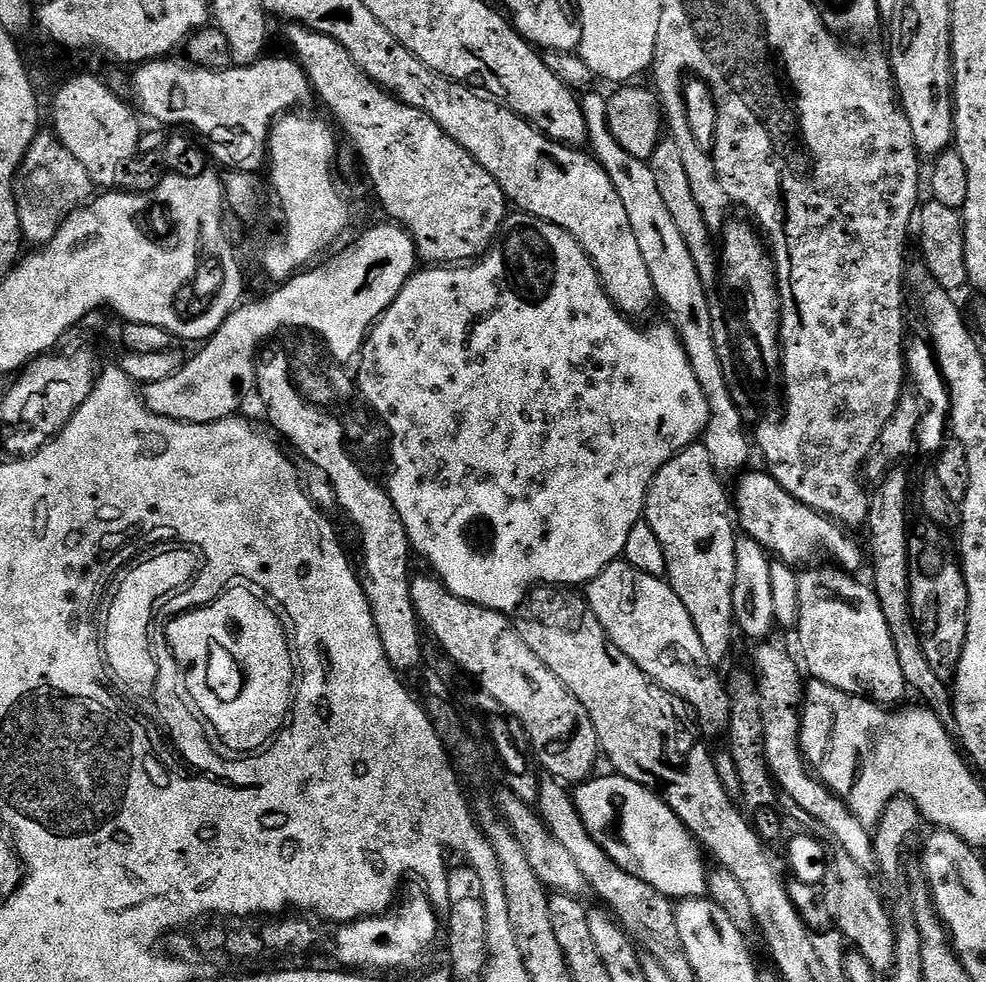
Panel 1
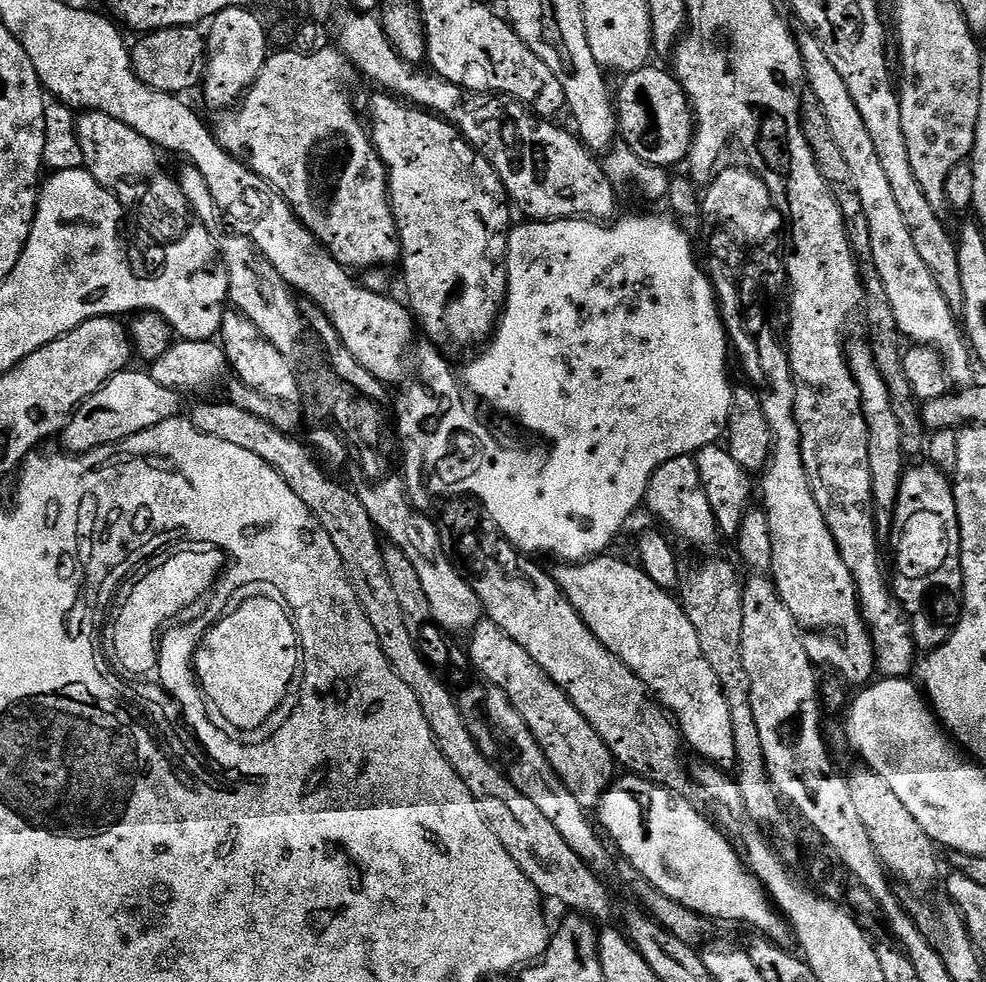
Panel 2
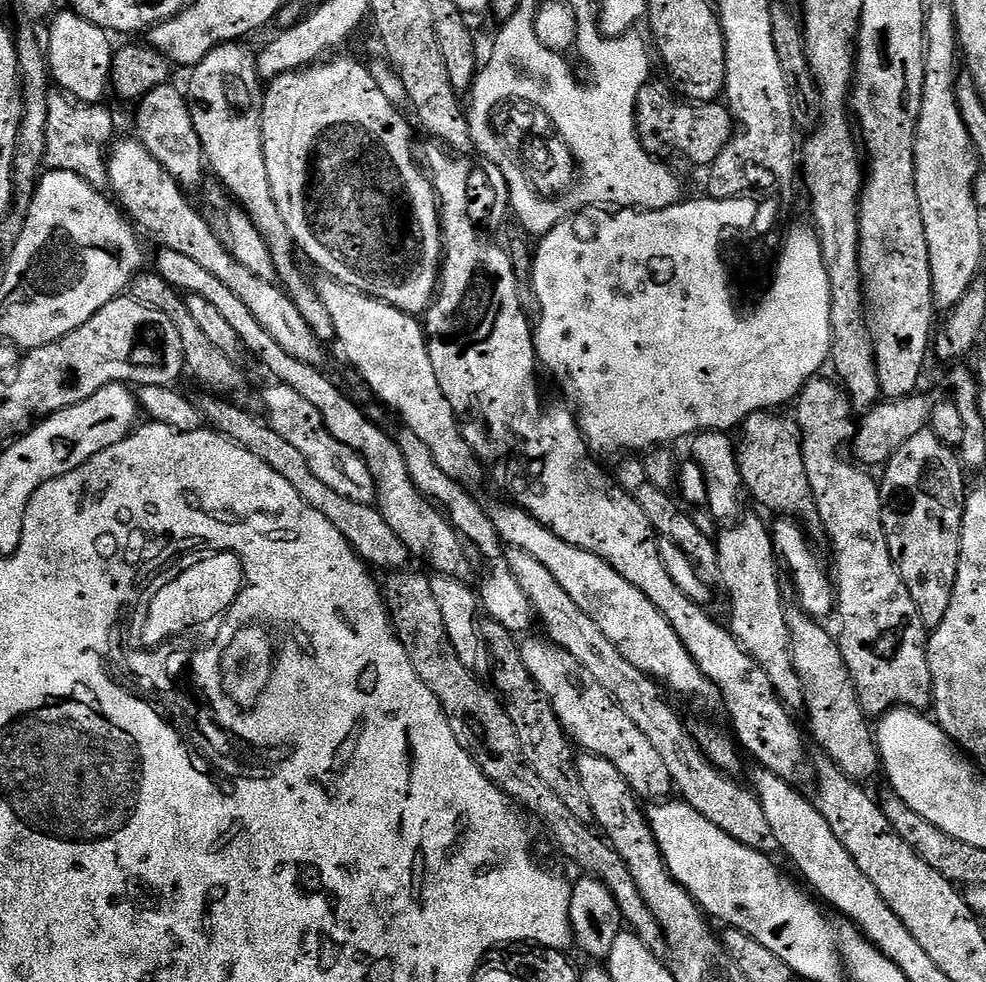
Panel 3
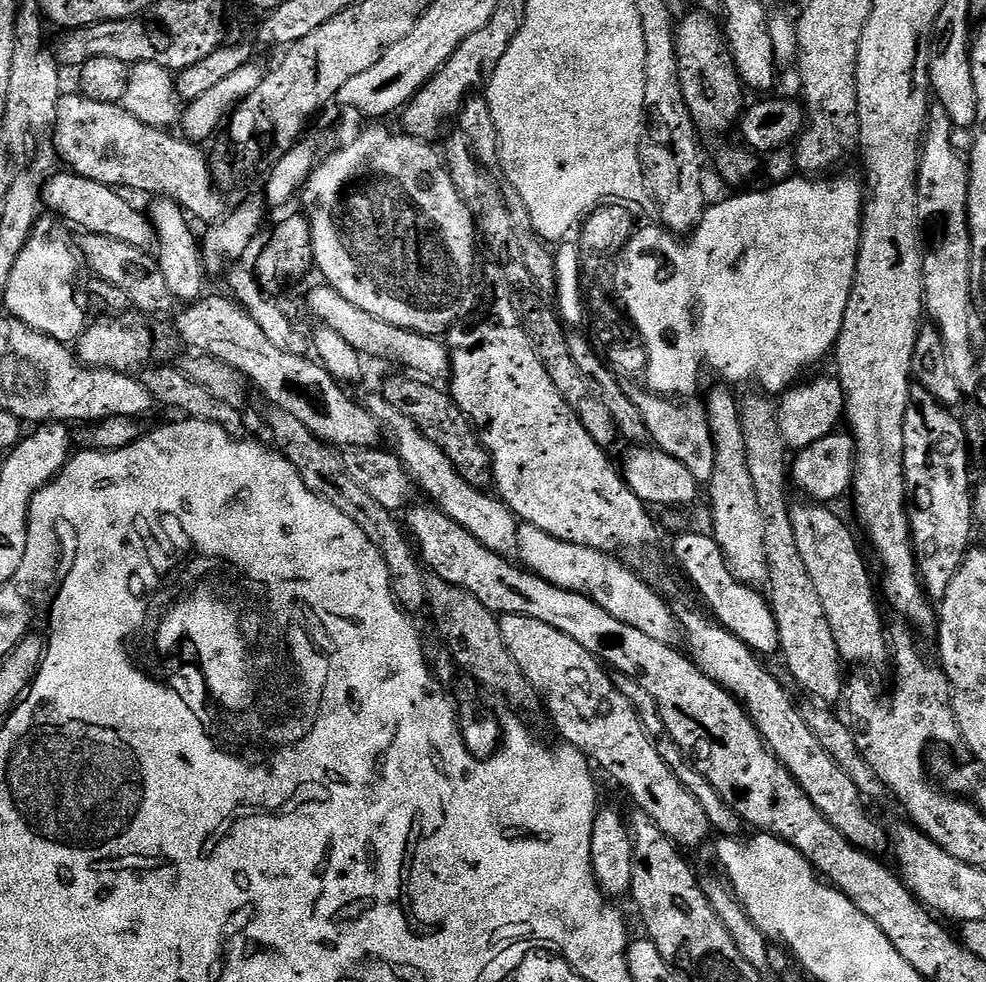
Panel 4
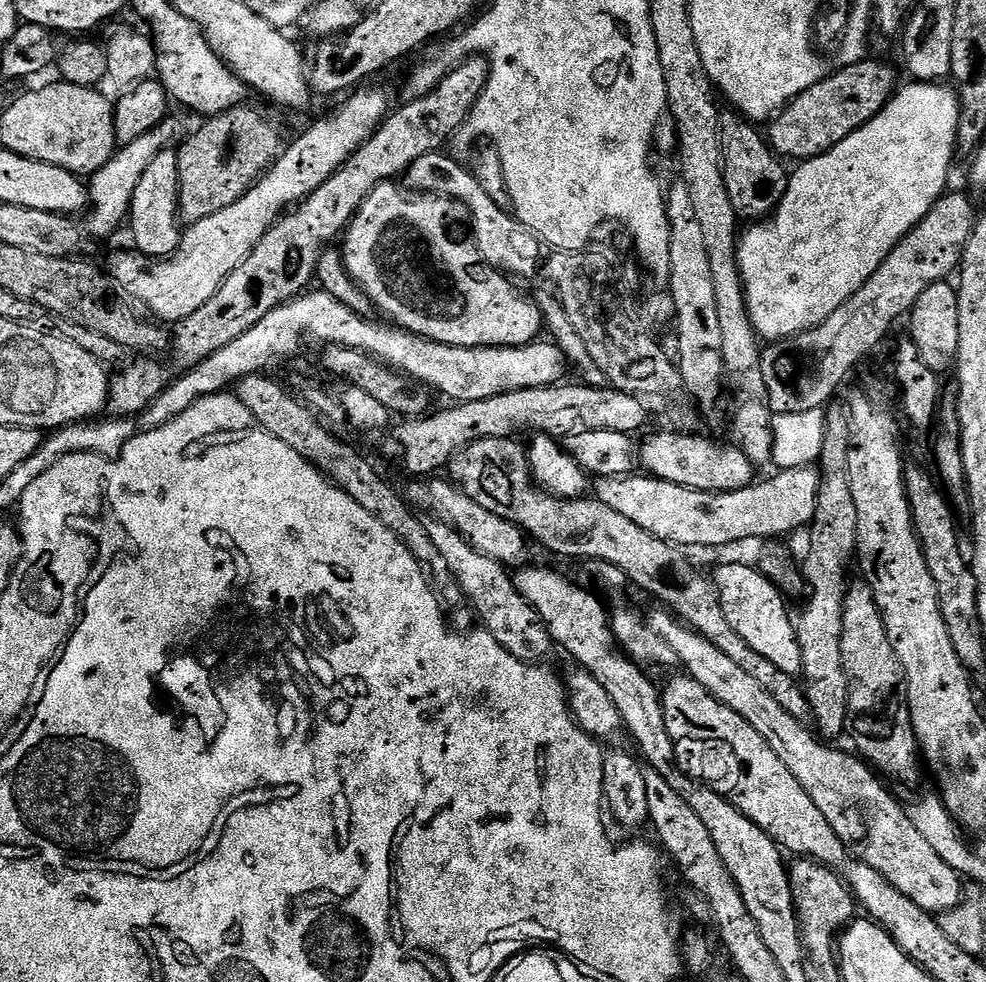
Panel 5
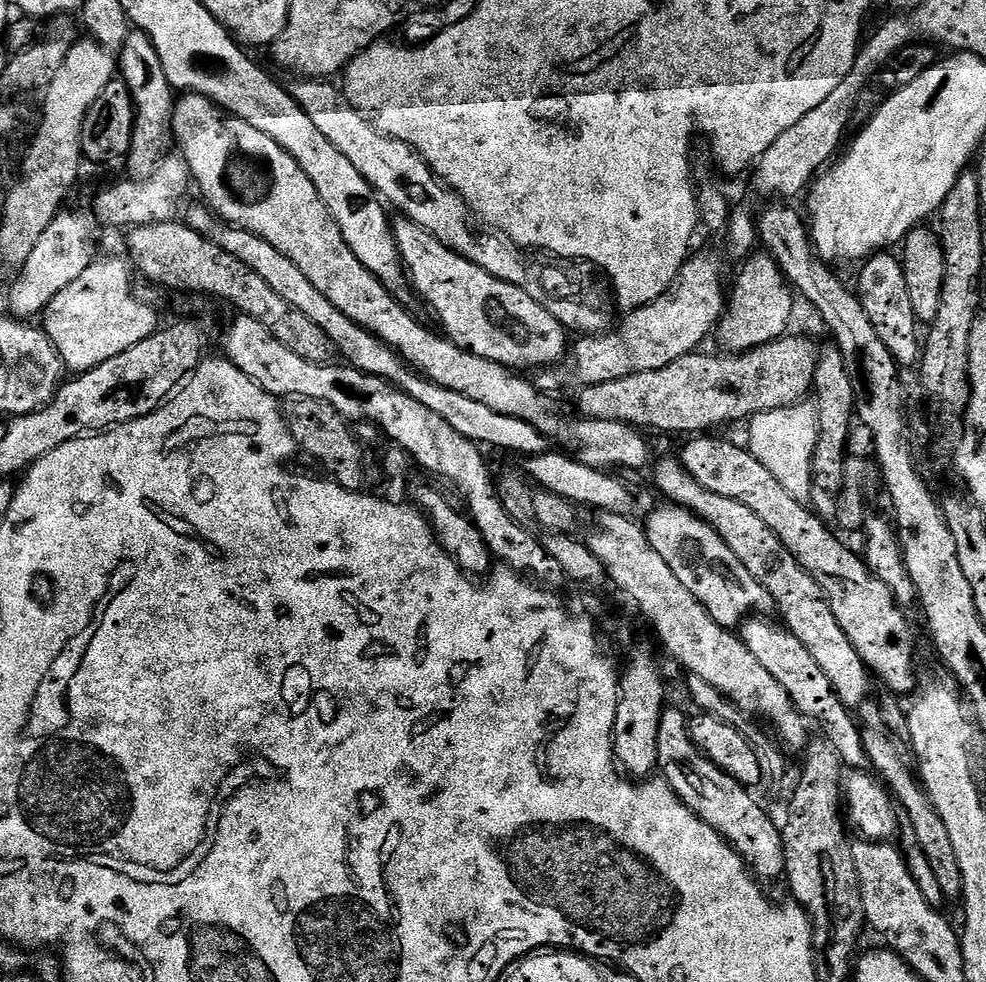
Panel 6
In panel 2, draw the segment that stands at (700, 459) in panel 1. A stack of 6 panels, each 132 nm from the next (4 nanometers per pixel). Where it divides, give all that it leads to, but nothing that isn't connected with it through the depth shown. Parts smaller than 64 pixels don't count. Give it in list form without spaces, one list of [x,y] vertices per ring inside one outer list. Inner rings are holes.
[[[692,456],[670,458],[670,462],[654,470],[648,487],[646,508],[649,508],[665,524],[663,527],[677,541],[678,539],[685,540],[696,548],[712,548],[716,540],[721,539],[720,528],[716,525],[714,518],[714,510],[710,510],[710,498],[706,498],[704,483]]]

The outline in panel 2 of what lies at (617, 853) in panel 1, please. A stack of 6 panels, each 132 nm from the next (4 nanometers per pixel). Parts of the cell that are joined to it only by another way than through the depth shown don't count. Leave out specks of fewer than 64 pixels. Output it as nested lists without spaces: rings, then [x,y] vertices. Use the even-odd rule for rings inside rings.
[[[624,774],[615,781],[613,787],[600,799],[598,824],[608,831],[607,839],[616,843],[619,855],[633,864],[639,876],[652,883],[667,898],[694,911],[699,916],[707,917],[712,922],[733,920],[736,924],[749,924],[752,930],[763,934],[770,940],[783,941],[777,909],[767,892],[758,882],[739,851],[732,849],[732,844],[688,801],[683,795],[671,792],[668,788],[659,788],[641,780],[639,776]]]

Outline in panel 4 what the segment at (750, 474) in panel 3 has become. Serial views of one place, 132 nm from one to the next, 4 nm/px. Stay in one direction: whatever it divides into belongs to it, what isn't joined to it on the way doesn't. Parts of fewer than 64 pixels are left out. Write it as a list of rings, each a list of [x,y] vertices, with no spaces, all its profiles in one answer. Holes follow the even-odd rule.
[[[820,502],[793,503],[792,525],[798,550],[802,554],[802,563],[810,573],[810,579],[818,590],[818,598],[826,610],[826,622],[834,634],[834,642],[840,651],[841,661],[852,664],[869,664],[876,668],[879,664],[889,663],[890,636],[884,632],[884,620],[880,617],[880,608],[876,605],[878,592],[872,589],[872,580],[868,577],[868,564],[860,553],[860,544],[856,536],[844,525],[840,516],[831,512],[831,507]]]

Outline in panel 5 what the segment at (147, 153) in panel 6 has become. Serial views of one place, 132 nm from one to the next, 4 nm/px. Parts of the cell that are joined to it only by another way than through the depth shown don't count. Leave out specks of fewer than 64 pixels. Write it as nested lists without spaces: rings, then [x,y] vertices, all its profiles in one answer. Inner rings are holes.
[[[165,150],[160,152],[146,166],[146,174],[134,186],[132,207],[130,209],[130,225],[132,224],[132,240],[135,251],[142,256],[167,258],[176,253],[180,246],[182,221],[180,215],[180,175],[178,174],[178,158],[176,152]]]

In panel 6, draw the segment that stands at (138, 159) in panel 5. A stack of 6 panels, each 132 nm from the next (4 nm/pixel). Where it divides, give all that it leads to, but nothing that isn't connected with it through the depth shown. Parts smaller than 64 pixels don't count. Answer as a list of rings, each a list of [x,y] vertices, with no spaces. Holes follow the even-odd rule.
[[[61,211],[54,222],[46,226],[46,234],[38,238],[38,246],[34,246],[28,261],[15,273],[17,276],[12,289],[7,289],[11,315],[21,322],[35,321],[35,316],[37,319],[43,313],[54,294],[58,294],[58,290],[66,290],[66,286],[76,281],[86,271],[86,266],[92,264],[92,239],[96,236],[98,225],[91,215],[68,211]]]

